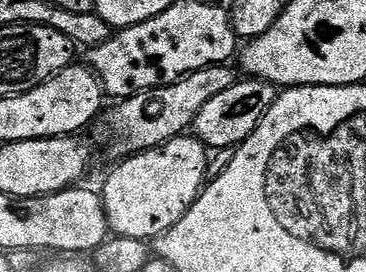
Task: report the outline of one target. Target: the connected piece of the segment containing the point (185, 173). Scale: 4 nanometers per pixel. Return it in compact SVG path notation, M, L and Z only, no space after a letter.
M185 133L154 149L121 158L102 186L109 232L122 238L155 241L178 225L206 186L208 155L209 148Z

